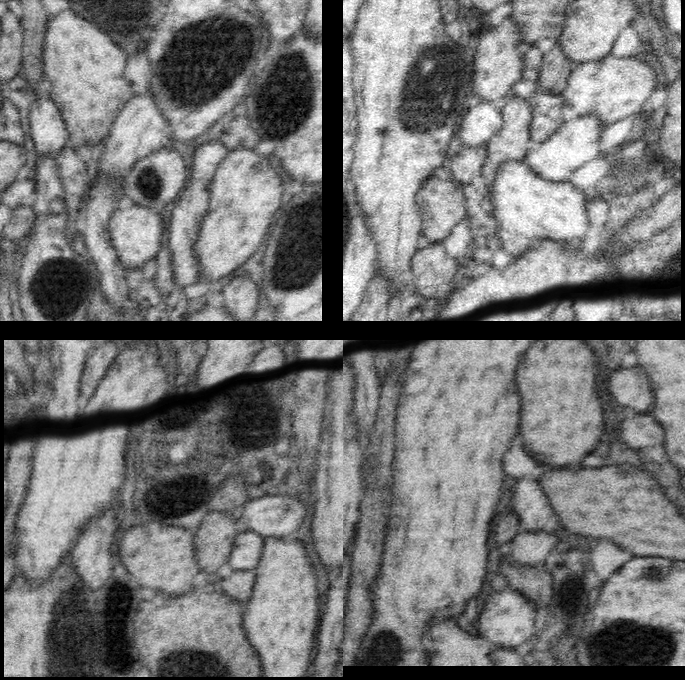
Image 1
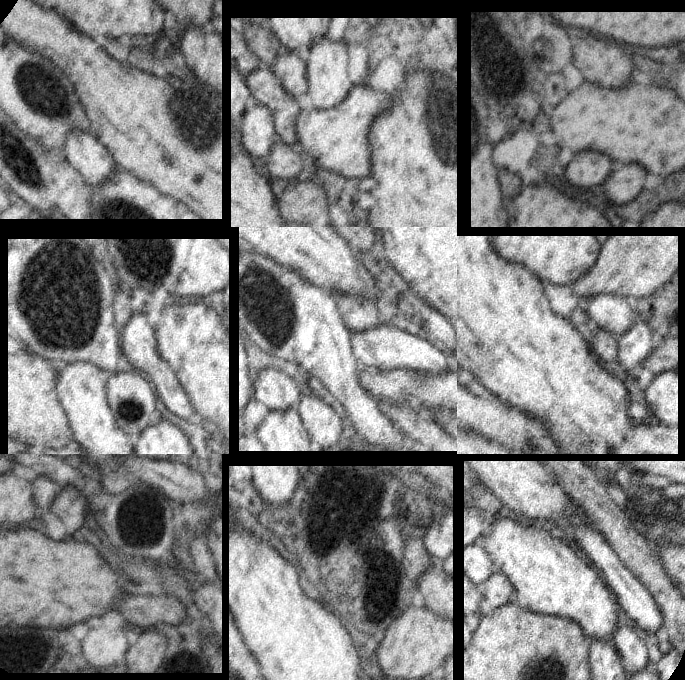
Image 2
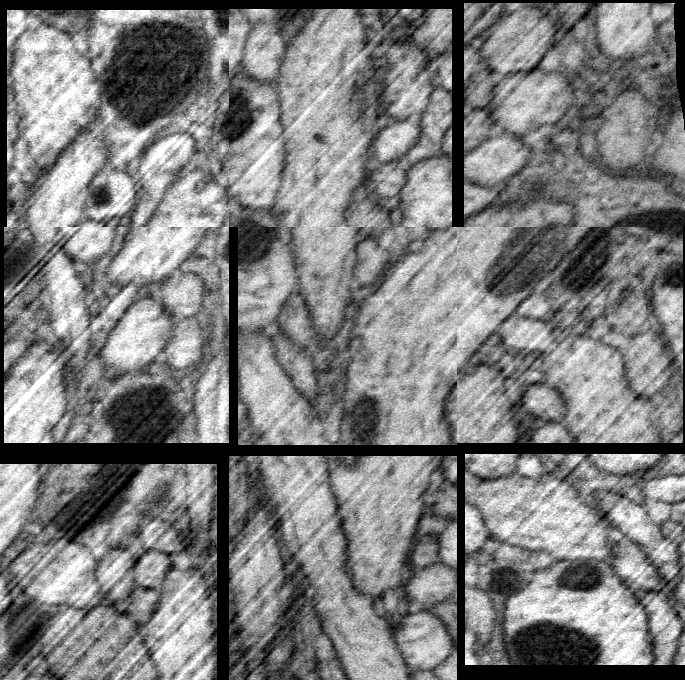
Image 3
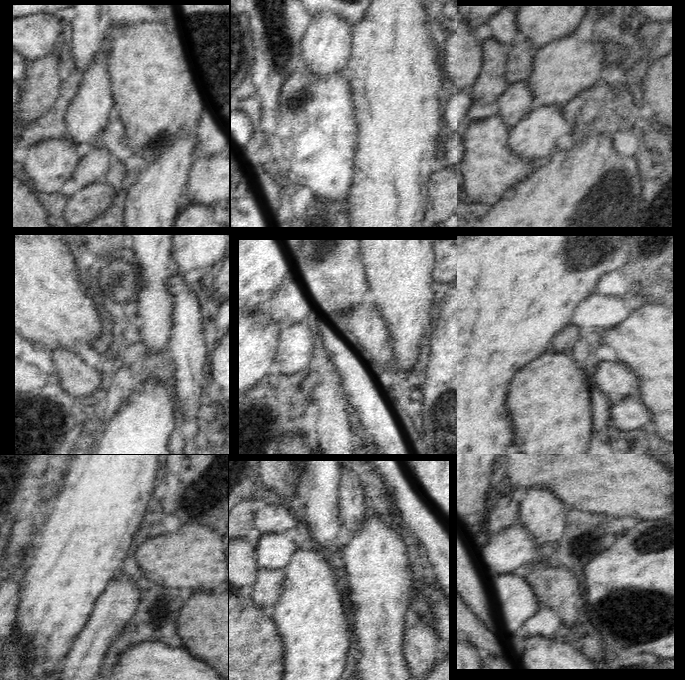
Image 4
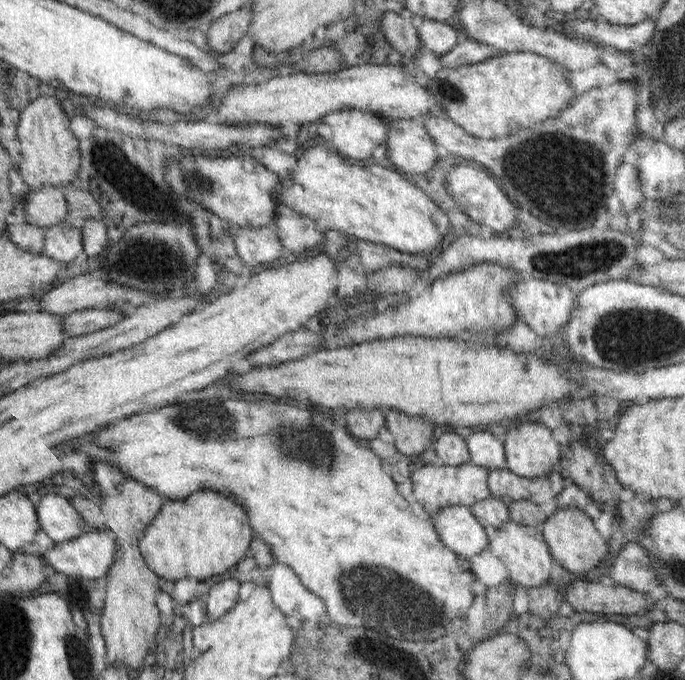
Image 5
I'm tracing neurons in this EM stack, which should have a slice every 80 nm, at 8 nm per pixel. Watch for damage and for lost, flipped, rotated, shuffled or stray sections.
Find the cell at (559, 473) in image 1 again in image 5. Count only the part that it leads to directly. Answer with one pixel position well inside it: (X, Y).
(130, 615)

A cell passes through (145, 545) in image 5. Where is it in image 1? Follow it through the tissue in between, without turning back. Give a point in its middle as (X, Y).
(562, 417)

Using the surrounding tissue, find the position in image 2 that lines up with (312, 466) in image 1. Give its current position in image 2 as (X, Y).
(448, 446)

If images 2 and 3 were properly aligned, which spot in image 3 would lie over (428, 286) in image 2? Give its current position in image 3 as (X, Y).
(366, 351)

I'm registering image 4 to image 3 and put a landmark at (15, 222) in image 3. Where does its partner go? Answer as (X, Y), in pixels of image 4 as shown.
(114, 209)

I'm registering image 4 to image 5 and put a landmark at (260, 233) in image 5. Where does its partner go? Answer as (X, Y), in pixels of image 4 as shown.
(279, 350)

